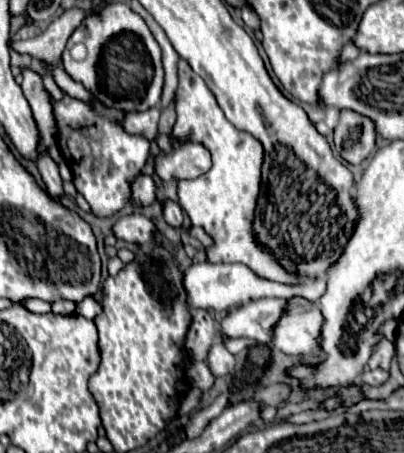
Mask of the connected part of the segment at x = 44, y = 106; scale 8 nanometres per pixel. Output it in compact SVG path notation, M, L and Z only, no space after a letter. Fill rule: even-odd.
M22 70L22 92L34 112L34 118L38 122L40 134L42 134L42 144L40 150L44 150L46 146L54 144L54 130L50 130L50 98L46 98L46 88L42 86L40 74L36 74L34 70Z

